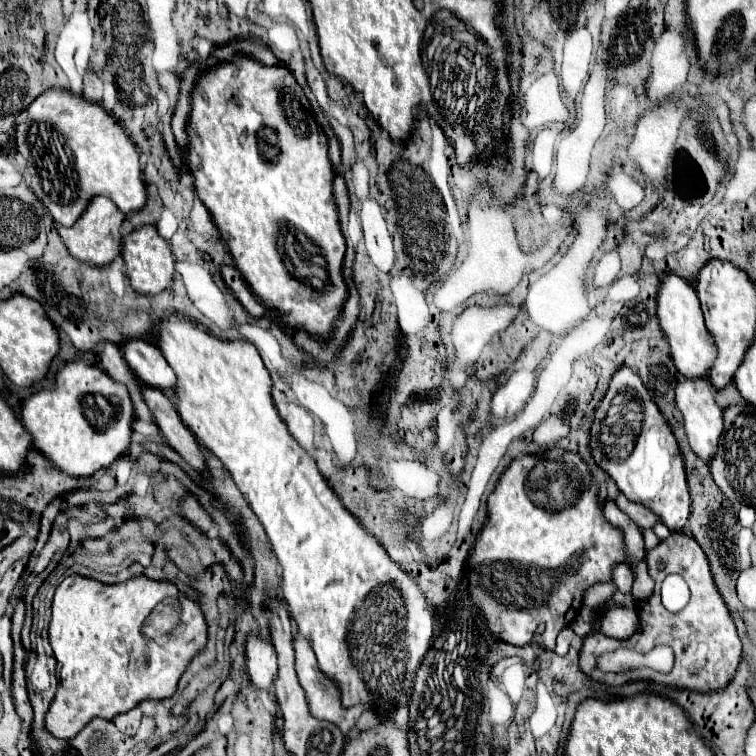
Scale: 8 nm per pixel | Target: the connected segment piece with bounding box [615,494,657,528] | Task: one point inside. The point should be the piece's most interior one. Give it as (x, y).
(639, 514)

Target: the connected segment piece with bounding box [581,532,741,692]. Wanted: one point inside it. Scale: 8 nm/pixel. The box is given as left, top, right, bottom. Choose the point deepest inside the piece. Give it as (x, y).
(703, 627)

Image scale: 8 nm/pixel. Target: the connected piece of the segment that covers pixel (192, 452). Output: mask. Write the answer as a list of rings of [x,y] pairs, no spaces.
[[[143,384],[141,392],[143,392],[143,398],[145,398],[151,414],[155,416],[155,422],[157,422],[161,434],[167,438],[167,442],[195,470],[203,472],[205,470],[205,458],[203,458],[203,454],[197,448],[197,442],[195,442],[193,432],[181,422],[177,410],[173,406],[173,402],[159,388],[153,388],[153,386],[147,386],[147,384]]]

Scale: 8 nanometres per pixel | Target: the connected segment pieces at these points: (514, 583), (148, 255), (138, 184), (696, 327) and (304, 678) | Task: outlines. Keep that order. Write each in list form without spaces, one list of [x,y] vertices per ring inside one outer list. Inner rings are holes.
[[[561,448],[547,450],[537,456],[519,456],[501,474],[497,488],[487,500],[489,518],[477,536],[471,556],[465,566],[467,590],[473,606],[485,620],[489,632],[507,644],[527,646],[539,644],[555,650],[559,632],[573,622],[581,610],[581,600],[587,588],[609,582],[611,568],[625,562],[623,532],[613,528],[597,504],[597,486],[585,462]],[[529,472],[531,472],[531,500],[529,500]],[[563,568],[563,572],[553,572]]]
[[[143,226],[133,230],[129,236],[123,238],[123,260],[127,268],[127,278],[131,286],[141,294],[159,294],[163,292],[175,274],[175,258],[169,248],[169,242],[159,236],[155,226]]]
[[[59,88],[43,92],[43,96],[39,96],[39,100],[27,108],[27,120],[17,126],[15,142],[17,152],[27,160],[27,170],[31,176],[29,184],[33,192],[49,210],[53,220],[61,226],[73,226],[93,196],[105,196],[113,200],[123,214],[135,212],[145,204],[145,184],[141,180],[139,154],[135,144],[119,126],[119,122],[111,118],[97,102],[89,102],[83,96],[75,96]]]
[[[665,272],[661,278],[657,292],[657,318],[669,342],[677,370],[683,376],[707,376],[707,368],[711,368],[711,360],[715,360],[715,346],[711,346],[711,336],[705,328],[695,288],[675,272]]]
[[[295,634],[295,668],[297,668],[299,684],[307,694],[311,716],[331,722],[339,726],[343,734],[349,734],[349,730],[355,726],[355,722],[359,720],[365,708],[341,706],[339,690],[333,684],[327,684],[327,680],[323,680],[323,674],[319,672],[311,646],[299,634]]]

